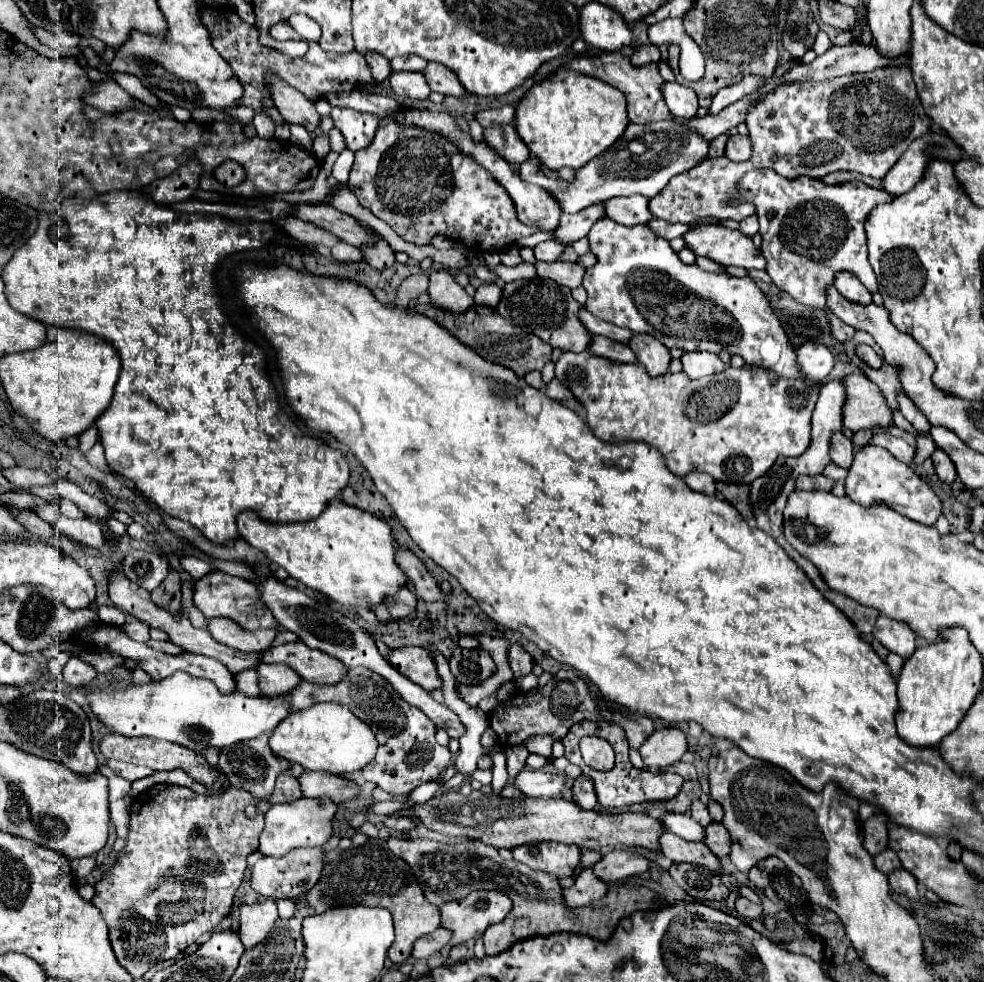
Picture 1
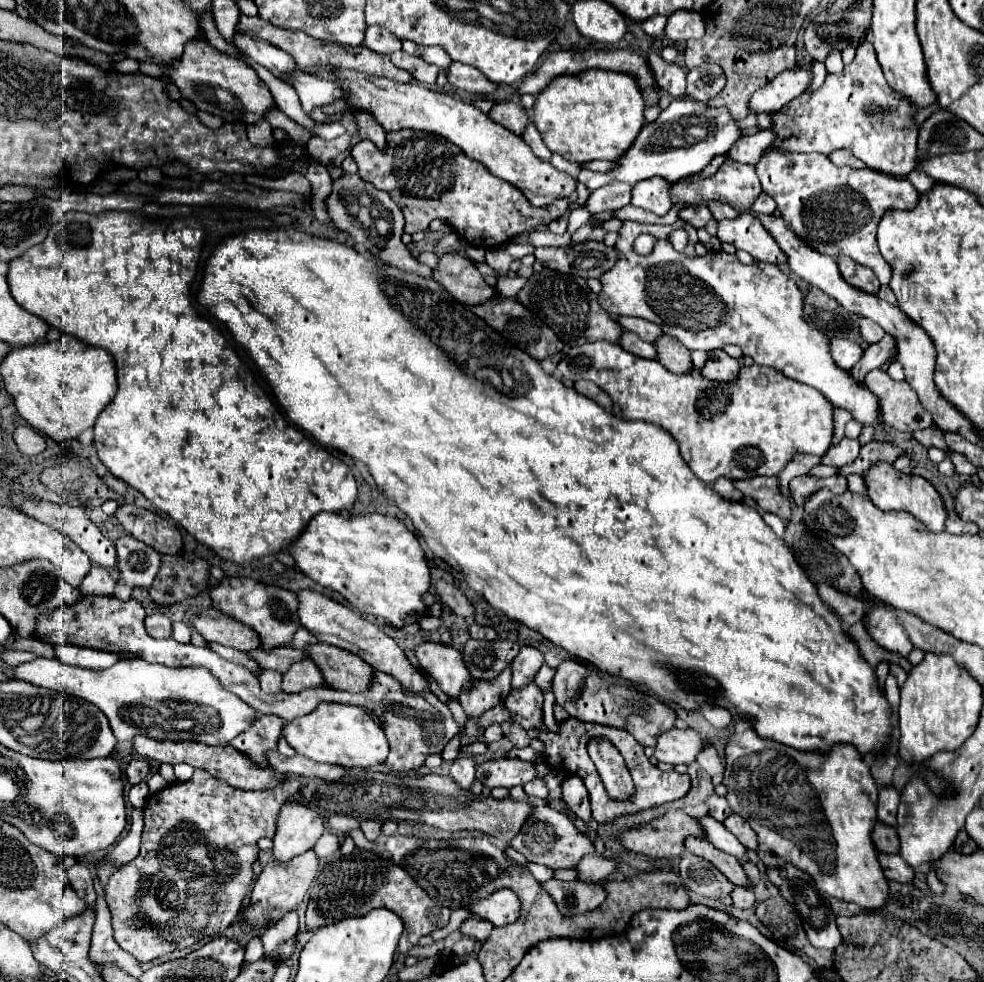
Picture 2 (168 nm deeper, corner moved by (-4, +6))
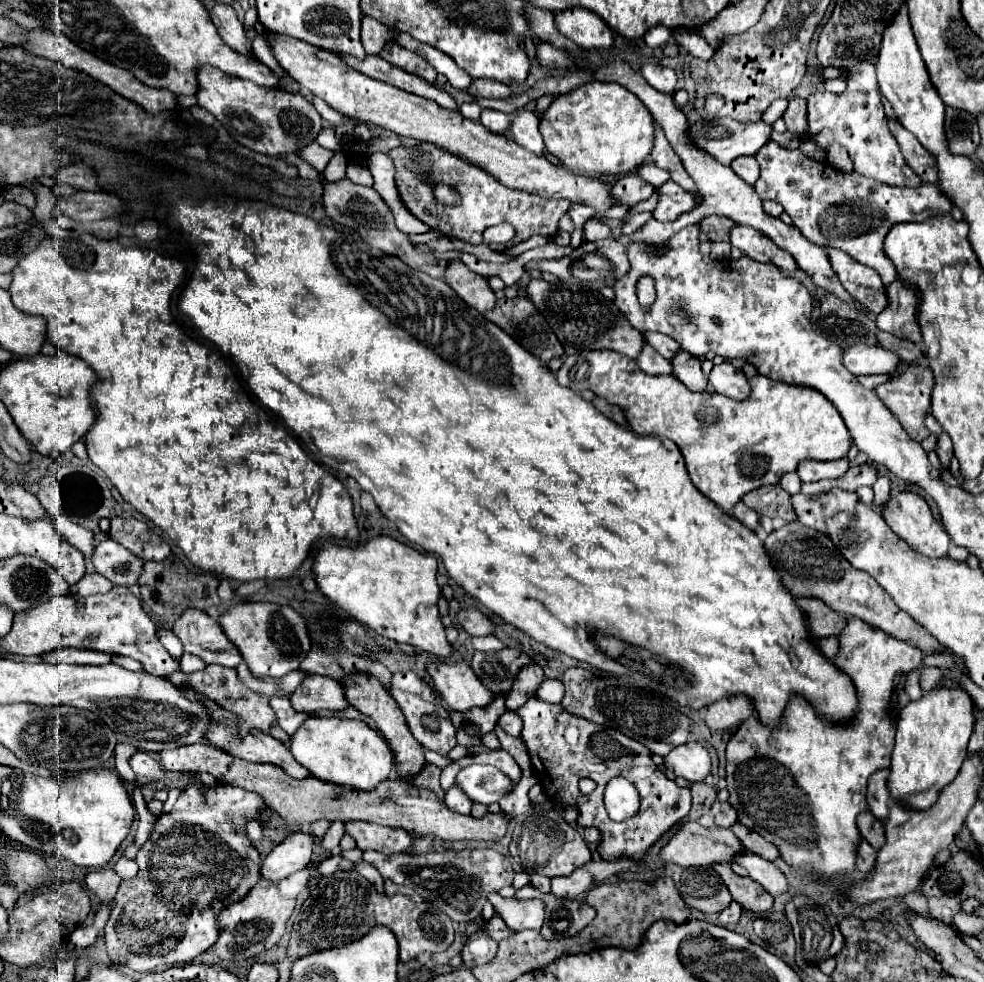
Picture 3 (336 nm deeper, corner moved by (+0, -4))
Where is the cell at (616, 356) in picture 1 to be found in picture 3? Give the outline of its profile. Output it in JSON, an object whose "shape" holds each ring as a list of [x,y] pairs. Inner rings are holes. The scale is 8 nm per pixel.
{"shape":[[[645,345],[645,349],[641,351],[641,355],[637,357],[637,365],[649,373],[649,375],[661,375],[661,373],[673,373],[671,361],[663,359],[663,355],[659,355],[651,345]]]}

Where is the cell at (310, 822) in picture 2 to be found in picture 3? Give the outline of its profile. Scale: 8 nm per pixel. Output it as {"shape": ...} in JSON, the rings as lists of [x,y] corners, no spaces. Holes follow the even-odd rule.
{"shape":[[[295,833],[287,837],[281,845],[273,847],[273,851],[263,859],[261,877],[279,883],[295,871],[301,871],[309,865],[313,853],[313,837],[309,833]]]}

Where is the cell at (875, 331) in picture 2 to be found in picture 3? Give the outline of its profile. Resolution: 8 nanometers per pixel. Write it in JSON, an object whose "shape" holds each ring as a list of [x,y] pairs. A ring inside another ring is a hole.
{"shape":[[[883,331],[877,333],[877,339],[879,339],[879,345],[881,345],[881,347],[891,349],[891,351],[895,351],[897,355],[901,355],[901,359],[903,359],[905,363],[913,363],[913,361],[917,361],[917,359],[923,357],[923,351],[919,349],[919,345],[909,343],[909,341],[905,341],[905,339],[891,337],[891,335],[883,333]]]}

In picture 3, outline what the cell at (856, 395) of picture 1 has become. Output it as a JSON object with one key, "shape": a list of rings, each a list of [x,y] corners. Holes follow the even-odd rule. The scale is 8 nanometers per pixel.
{"shape":[[[907,365],[907,371],[889,379],[887,383],[877,387],[879,399],[887,405],[887,409],[899,419],[907,435],[915,441],[923,441],[929,435],[929,429],[925,427],[925,417],[929,413],[929,399],[931,399],[931,389],[933,389],[933,375],[929,367],[921,365]]]}

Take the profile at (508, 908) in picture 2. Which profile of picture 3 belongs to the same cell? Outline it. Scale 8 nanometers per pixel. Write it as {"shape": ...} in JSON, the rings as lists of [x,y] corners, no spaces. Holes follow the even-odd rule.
{"shape":[[[491,893],[489,901],[495,907],[495,913],[503,917],[509,929],[523,931],[523,929],[541,929],[545,919],[545,905],[541,899],[505,899],[499,893]]]}

